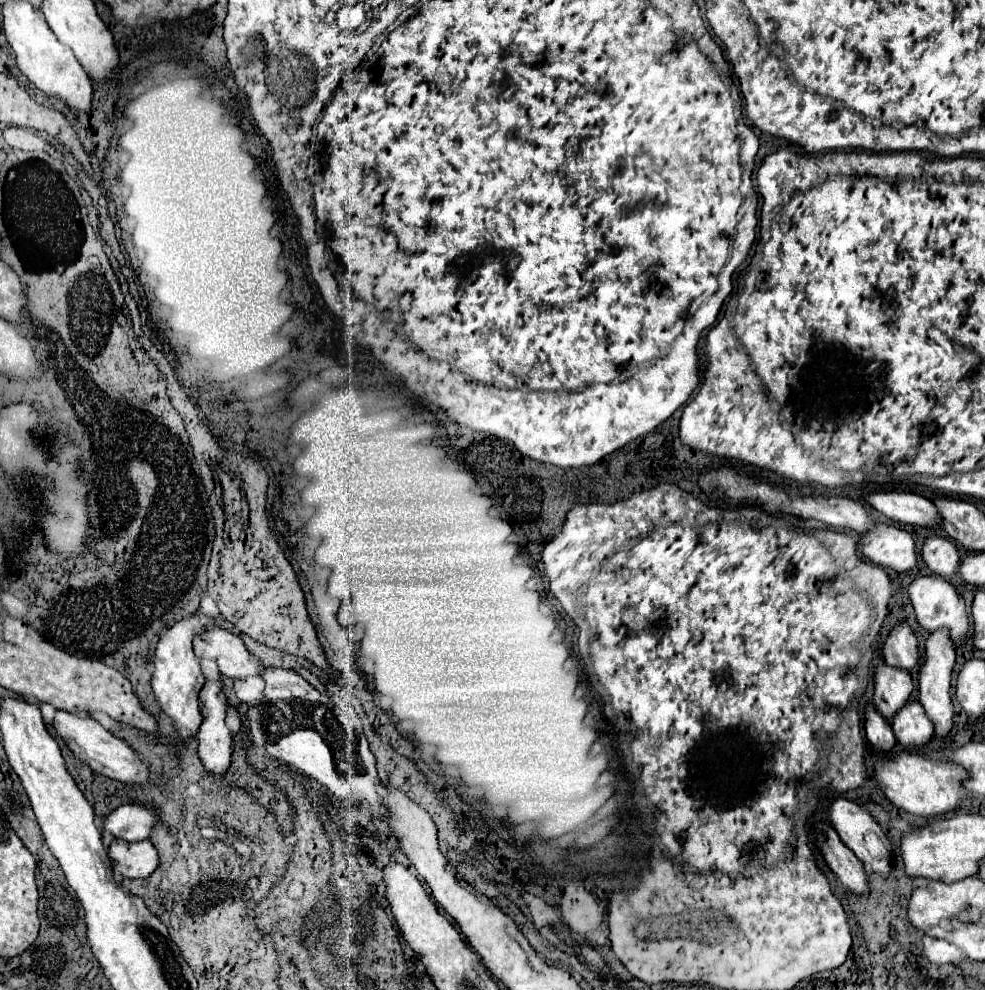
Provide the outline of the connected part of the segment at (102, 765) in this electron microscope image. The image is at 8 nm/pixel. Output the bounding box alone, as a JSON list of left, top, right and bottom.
[53,710,147,784]

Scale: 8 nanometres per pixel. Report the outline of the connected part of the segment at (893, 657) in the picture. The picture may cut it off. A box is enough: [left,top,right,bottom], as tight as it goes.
[883,624,917,670]

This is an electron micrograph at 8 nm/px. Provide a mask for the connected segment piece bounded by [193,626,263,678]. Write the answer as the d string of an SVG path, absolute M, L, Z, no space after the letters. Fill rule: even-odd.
M219 626L203 628L203 632L193 638L193 650L199 658L215 660L219 672L229 678L259 676L263 670L255 658L251 658L241 638Z

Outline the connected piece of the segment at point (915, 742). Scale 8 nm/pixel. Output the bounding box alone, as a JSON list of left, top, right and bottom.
[891,700,933,748]

